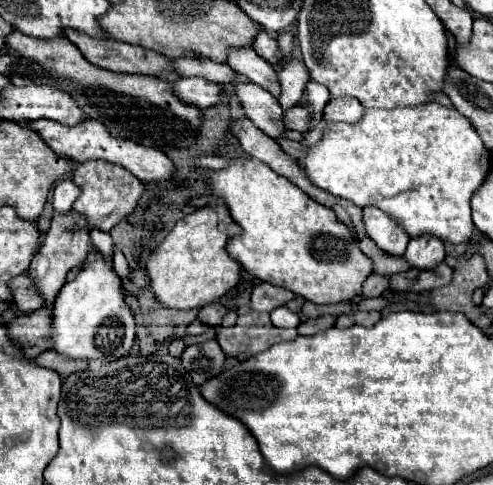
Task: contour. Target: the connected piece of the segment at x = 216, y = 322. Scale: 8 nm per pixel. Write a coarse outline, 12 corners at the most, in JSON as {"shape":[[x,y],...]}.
{"shape":[[220,302],[198,310],[198,320],[208,326],[220,326],[226,306]]}

